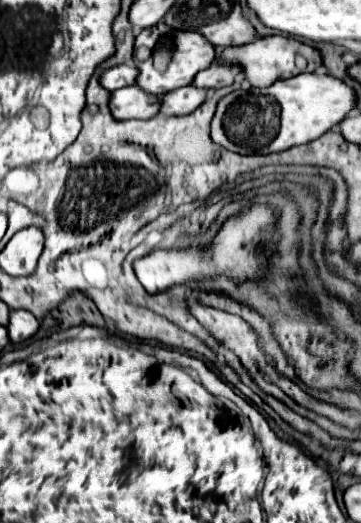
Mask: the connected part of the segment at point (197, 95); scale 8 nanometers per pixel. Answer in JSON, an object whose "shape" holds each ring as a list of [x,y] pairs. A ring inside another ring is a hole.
{"shape":[[[186,86],[182,90],[172,90],[170,94],[162,94],[160,100],[160,112],[162,116],[184,116],[194,112],[204,102],[206,90],[194,90],[192,86]]]}

